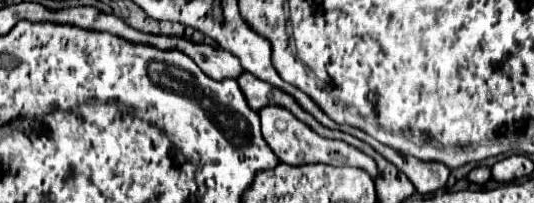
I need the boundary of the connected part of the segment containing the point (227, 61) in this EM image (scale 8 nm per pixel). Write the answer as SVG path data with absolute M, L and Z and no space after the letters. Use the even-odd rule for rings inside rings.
M147 33L147 45L155 45L159 49L179 49L179 51L187 53L203 69L205 75L209 75L211 79L217 79L217 81L225 79L225 77L237 79L243 73L243 67L233 53L211 47L211 45L199 45L185 37Z

